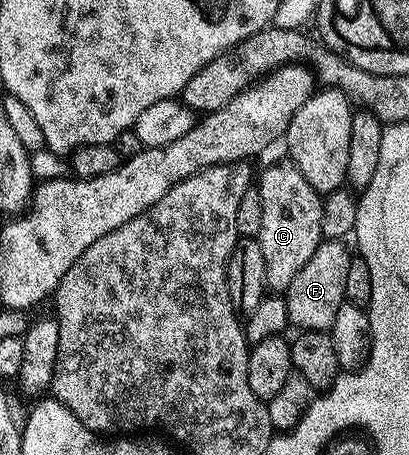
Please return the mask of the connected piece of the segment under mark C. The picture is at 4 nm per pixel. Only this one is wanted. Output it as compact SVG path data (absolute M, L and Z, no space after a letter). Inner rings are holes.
M290 159L282 160L257 177L261 199L261 231L257 240L263 260L263 283L275 295L282 294L289 283L293 283L293 275L297 275L297 271L309 263L323 237L319 227L323 197L309 187L305 175L297 171Z

